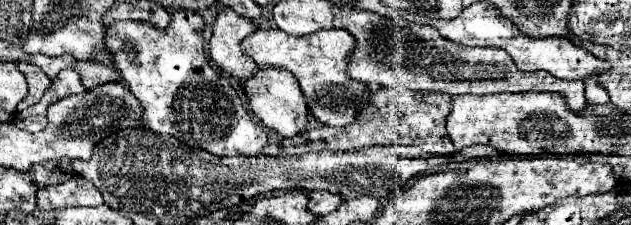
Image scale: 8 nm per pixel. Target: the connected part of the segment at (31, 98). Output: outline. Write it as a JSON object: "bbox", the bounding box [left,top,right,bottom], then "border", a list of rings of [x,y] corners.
{"bbox":[18,62,50,110],"border":[[[20,62],[18,68],[20,68],[20,72],[26,76],[26,82],[28,82],[28,94],[26,94],[26,98],[20,102],[20,108],[18,108],[18,110],[24,110],[24,108],[28,108],[28,106],[34,106],[34,104],[44,96],[44,92],[50,88],[50,80],[48,80],[48,76],[46,76],[40,68],[36,68],[34,64]]]}

